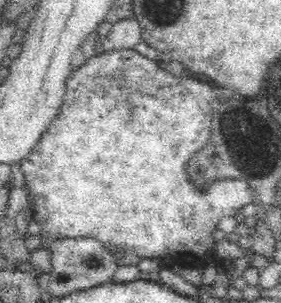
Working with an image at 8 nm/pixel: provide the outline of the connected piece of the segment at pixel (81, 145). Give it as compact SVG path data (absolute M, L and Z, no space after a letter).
M118 49L106 51L86 59L85 63L66 81L62 103L58 108L57 116L48 124L37 144L20 165L24 172L26 187L32 196L32 212L34 221L40 226L41 233L53 237L91 237L96 238L115 257L119 266L136 265L146 257L159 257L165 262L176 265L200 267L201 265L214 264L221 270L226 269L232 260L220 259L216 256L216 240L212 233L219 228L222 217L234 216L244 205L258 202L258 195L245 180L223 180L212 185L208 195L196 193L186 179L182 177L182 165L188 159L190 153L194 153L198 147L202 147L210 139L210 109L212 99L212 85L190 79L184 75L174 75L160 68L157 60L144 57L134 49Z

